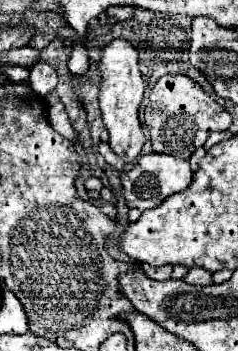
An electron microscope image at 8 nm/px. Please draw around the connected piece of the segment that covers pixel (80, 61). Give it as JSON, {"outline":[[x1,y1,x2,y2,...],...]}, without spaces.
{"outline":[[76,43,76,45,72,47,72,57,70,57,70,61,68,61,68,69,82,69,82,71,76,73,76,75,84,75,84,73,88,71,88,51,84,49,82,43]]}

